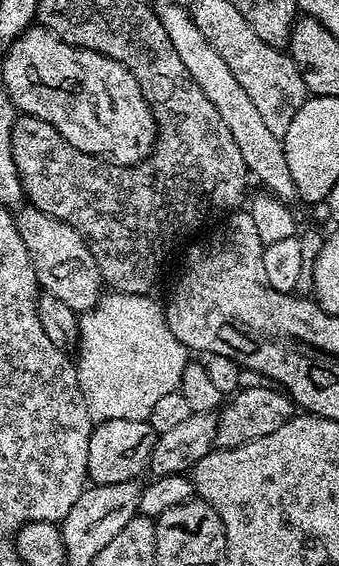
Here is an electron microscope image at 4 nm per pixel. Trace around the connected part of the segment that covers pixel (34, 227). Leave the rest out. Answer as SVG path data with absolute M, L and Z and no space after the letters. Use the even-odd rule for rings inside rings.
M33 206L19 207L16 223L20 238L24 238L28 258L38 273L39 289L48 294L56 294L60 302L65 302L79 314L95 308L98 297L103 295L104 281L96 258L92 258L90 248L86 245L86 239L72 226L68 226L68 222L44 214Z

